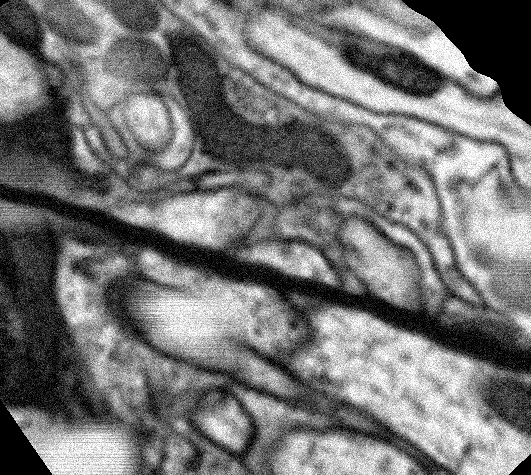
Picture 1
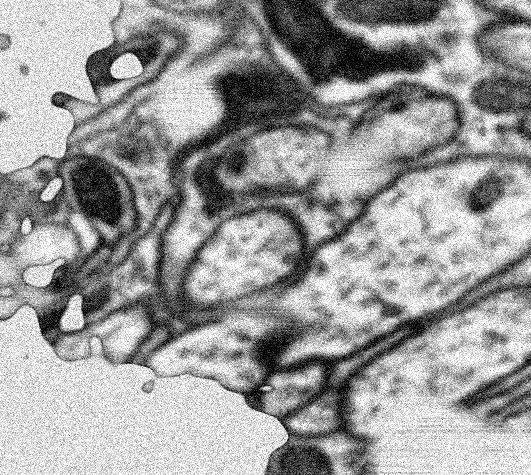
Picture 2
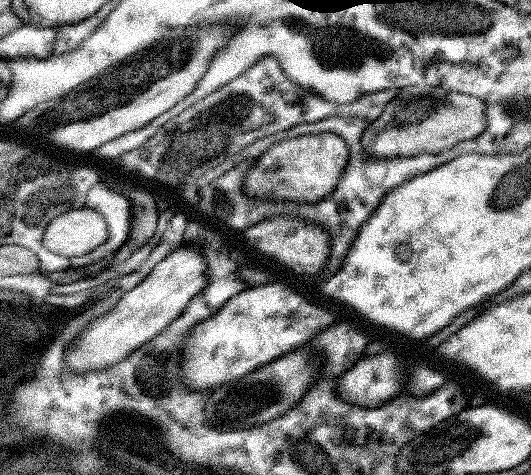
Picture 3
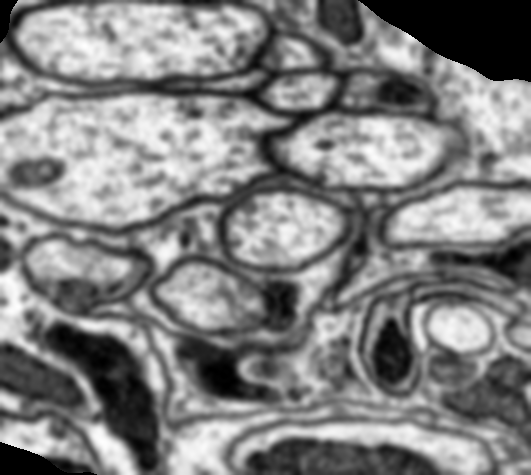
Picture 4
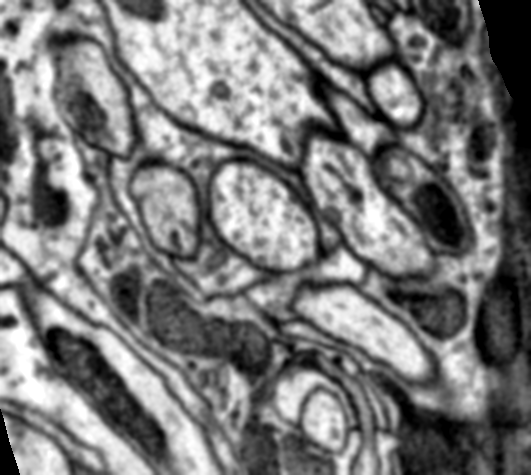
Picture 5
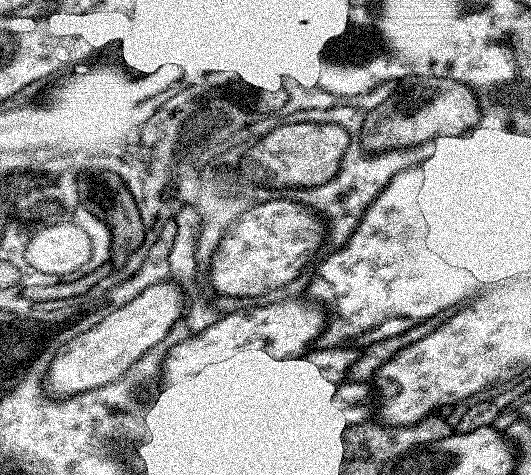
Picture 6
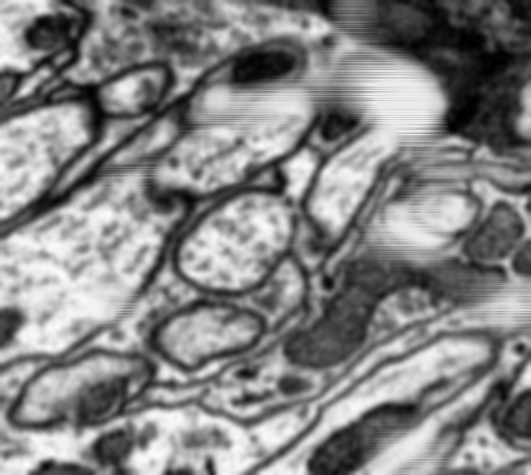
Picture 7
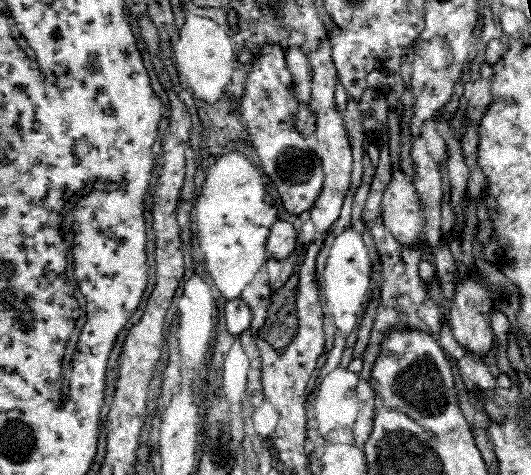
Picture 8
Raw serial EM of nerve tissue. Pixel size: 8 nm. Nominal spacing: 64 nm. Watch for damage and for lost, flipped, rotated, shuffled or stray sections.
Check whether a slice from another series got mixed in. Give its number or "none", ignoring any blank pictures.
8

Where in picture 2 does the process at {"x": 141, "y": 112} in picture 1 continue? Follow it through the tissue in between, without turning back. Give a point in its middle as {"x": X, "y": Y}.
{"x": 40, "y": 249}

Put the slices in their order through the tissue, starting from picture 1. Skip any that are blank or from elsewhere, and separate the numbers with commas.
1, 7, 5, 3, 6, 4, 2

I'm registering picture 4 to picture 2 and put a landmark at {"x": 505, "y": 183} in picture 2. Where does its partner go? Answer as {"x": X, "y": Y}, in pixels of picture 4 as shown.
{"x": 29, "y": 172}

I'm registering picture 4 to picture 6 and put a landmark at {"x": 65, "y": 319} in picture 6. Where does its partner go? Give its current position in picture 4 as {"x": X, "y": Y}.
{"x": 481, "y": 260}

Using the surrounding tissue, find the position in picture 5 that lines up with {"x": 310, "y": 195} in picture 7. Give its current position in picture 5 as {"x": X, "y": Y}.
{"x": 315, "y": 274}

